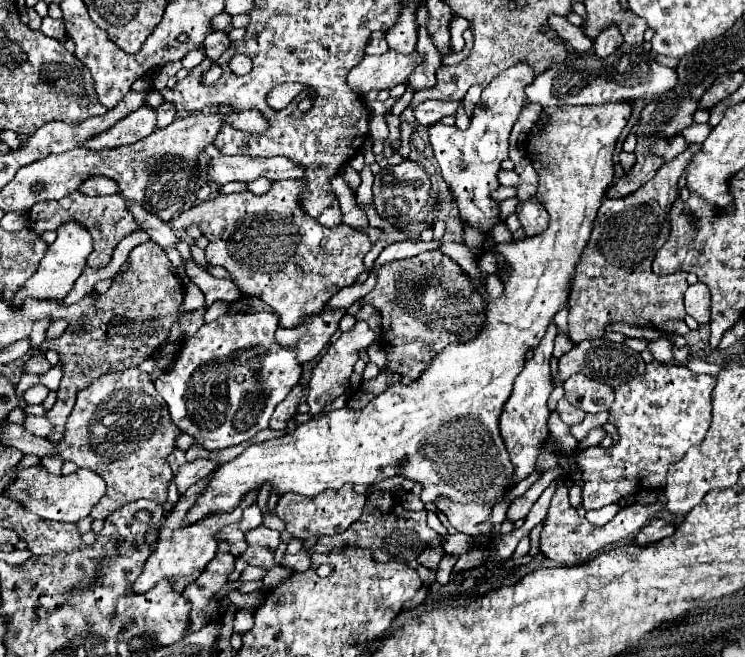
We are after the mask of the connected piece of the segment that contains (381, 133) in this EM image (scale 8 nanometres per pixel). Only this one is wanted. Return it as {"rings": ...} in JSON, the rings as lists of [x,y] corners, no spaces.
{"rings":[[[374,115],[370,121],[369,138],[375,140],[387,140],[389,129],[384,116]]]}

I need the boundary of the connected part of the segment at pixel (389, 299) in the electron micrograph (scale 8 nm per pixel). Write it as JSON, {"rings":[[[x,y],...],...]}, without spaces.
{"rings":[[[428,250],[414,258],[384,264],[378,272],[378,280],[372,294],[366,294],[362,300],[372,304],[382,314],[380,344],[388,354],[386,368],[412,380],[418,380],[422,372],[430,366],[434,356],[440,354],[448,344],[466,344],[474,340],[486,322],[484,296],[474,290],[474,284],[470,282],[468,274],[440,250]]]}

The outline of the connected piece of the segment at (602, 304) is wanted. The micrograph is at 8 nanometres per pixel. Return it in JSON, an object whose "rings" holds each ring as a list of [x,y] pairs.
{"rings":[[[690,144],[690,148],[686,152],[682,152],[674,160],[666,162],[654,174],[654,178],[650,182],[646,182],[644,186],[640,186],[632,196],[624,196],[624,198],[616,198],[616,200],[604,198],[604,202],[598,210],[598,218],[594,222],[592,236],[576,264],[576,276],[574,276],[570,298],[568,298],[568,306],[570,306],[568,338],[574,344],[578,344],[582,340],[602,338],[608,324],[616,324],[616,322],[626,322],[626,324],[638,326],[638,328],[660,328],[664,322],[684,320],[686,312],[684,312],[682,296],[684,296],[684,290],[689,286],[688,273],[680,271],[671,275],[654,274],[652,260],[654,260],[654,254],[662,248],[662,244],[668,240],[668,234],[670,234],[668,214],[670,214],[672,202],[678,198],[678,180],[682,176],[682,170],[686,168],[686,164],[698,152],[698,148],[700,148],[700,144]]]}

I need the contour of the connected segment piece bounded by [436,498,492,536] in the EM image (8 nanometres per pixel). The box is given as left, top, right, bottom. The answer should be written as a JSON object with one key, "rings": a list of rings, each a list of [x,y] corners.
{"rings":[[[436,498],[436,506],[440,508],[440,512],[446,514],[448,522],[464,534],[478,534],[476,532],[476,524],[484,522],[490,518],[490,508],[492,504],[454,504],[446,498]]]}

